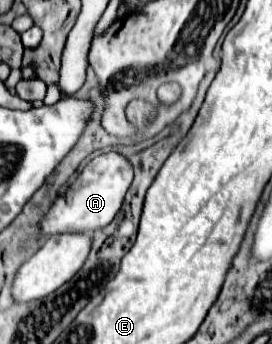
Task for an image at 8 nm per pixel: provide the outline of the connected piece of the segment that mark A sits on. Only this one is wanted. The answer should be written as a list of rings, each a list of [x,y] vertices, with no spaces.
[[[107,153],[95,157],[91,163],[83,167],[73,185],[69,185],[69,189],[63,195],[59,195],[55,203],[49,207],[47,217],[41,219],[41,237],[61,235],[61,233],[91,235],[97,229],[107,227],[121,209],[121,203],[125,199],[131,181],[133,181],[133,167],[123,155]]]

